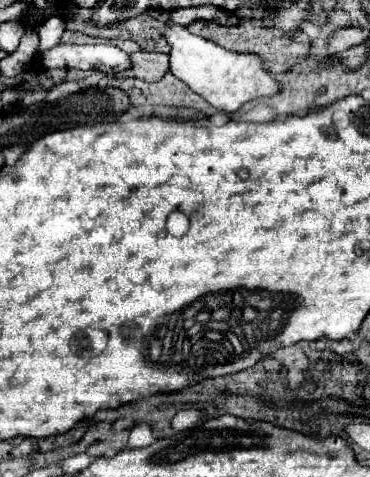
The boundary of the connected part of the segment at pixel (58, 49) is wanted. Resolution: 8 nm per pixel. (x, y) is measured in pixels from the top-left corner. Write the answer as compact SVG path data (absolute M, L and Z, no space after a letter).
M59 44L47 50L41 58L43 68L81 68L81 70L101 70L105 74L119 74L131 68L131 56L111 44L95 46L75 46Z

